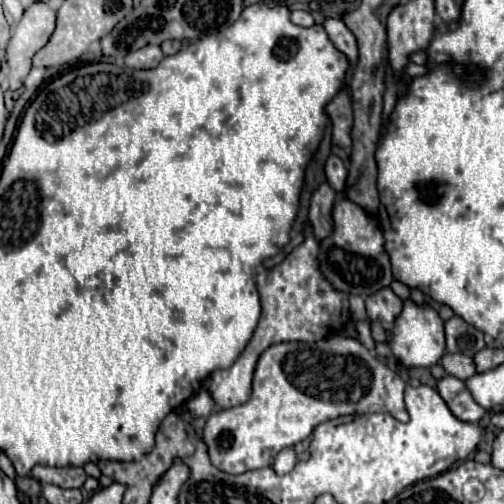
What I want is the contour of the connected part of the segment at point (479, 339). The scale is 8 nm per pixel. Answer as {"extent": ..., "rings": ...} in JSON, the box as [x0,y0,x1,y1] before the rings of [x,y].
{"extent":[445,316,485,356],"rings":[[[453,316],[445,322],[445,340],[447,340],[447,352],[461,352],[475,356],[479,350],[485,348],[483,332],[475,326],[467,324],[461,316]]]}

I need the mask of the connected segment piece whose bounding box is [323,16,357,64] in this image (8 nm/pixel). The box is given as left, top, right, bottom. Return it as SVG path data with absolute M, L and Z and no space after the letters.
M323 18L323 28L329 36L329 40L349 58L351 64L355 64L357 60L357 40L353 36L353 32L345 26L345 22L341 18Z

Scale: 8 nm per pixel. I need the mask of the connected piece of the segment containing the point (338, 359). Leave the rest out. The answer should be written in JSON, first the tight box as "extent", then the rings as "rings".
{"extent":[203,336,403,474],"rings":[[[327,336],[319,342],[281,342],[269,346],[255,368],[253,378],[253,394],[251,398],[235,408],[229,410],[215,410],[205,424],[203,440],[209,448],[209,456],[213,466],[227,474],[243,474],[255,468],[271,466],[273,458],[285,450],[295,446],[297,442],[311,436],[317,424],[325,420],[333,420],[347,414],[369,414],[369,412],[383,412],[391,414],[399,420],[399,402],[403,400],[403,382],[401,378],[391,372],[385,364],[381,364],[375,354],[367,350],[357,338],[351,336]]]}

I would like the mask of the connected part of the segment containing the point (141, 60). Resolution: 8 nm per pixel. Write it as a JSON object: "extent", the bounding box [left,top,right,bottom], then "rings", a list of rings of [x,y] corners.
{"extent":[125,46,163,70],"rings":[[[145,46],[133,54],[125,56],[125,66],[127,68],[135,68],[135,70],[143,70],[143,68],[153,68],[163,60],[163,52],[159,46]]]}

